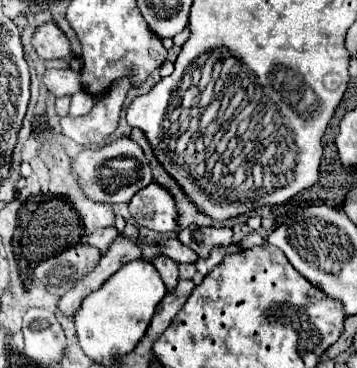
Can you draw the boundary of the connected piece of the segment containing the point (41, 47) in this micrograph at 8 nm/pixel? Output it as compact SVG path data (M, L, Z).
M53 22L37 28L33 36L33 46L37 54L45 60L57 60L57 58L71 60L73 58L73 50L71 50L71 42L67 34Z

